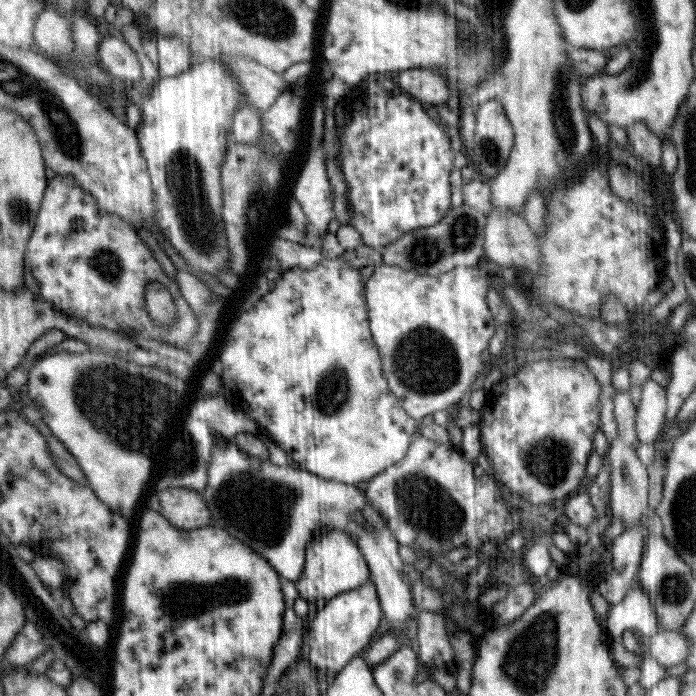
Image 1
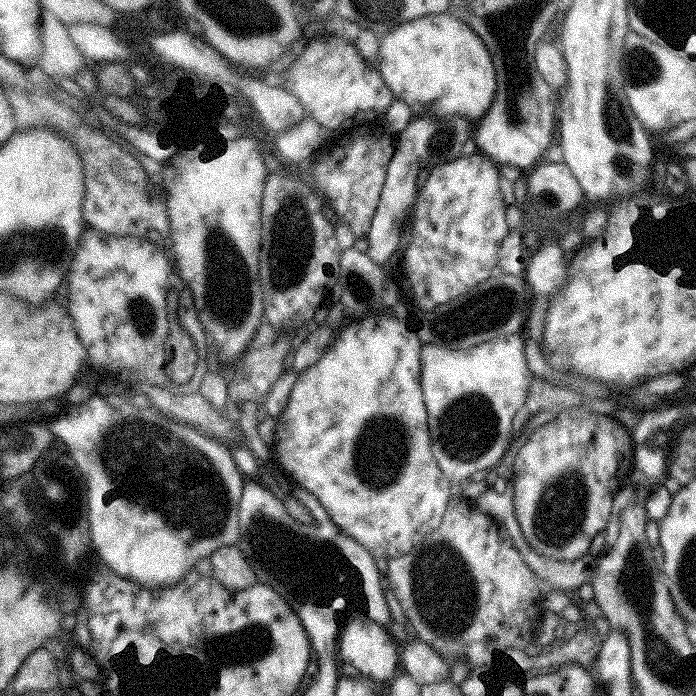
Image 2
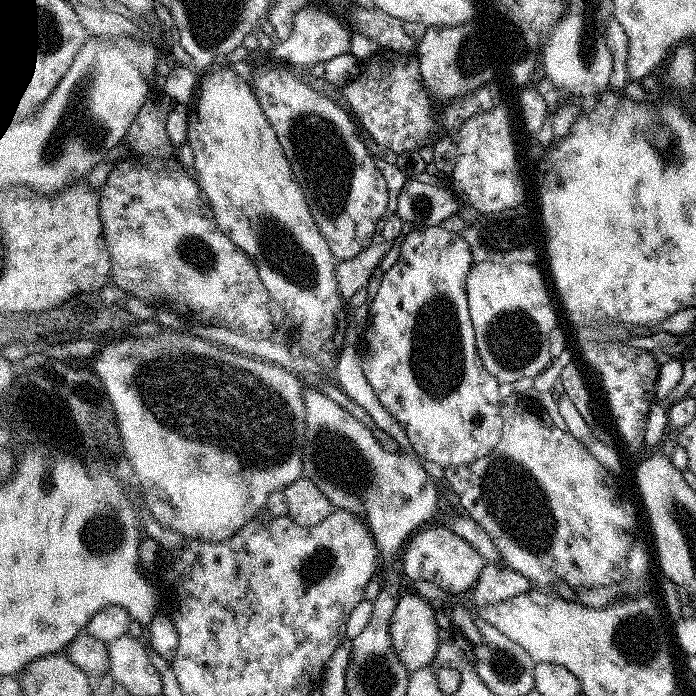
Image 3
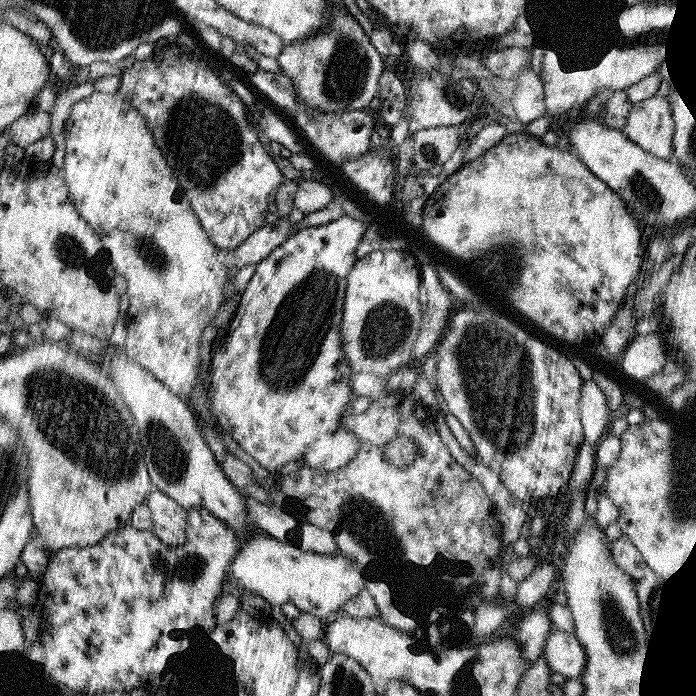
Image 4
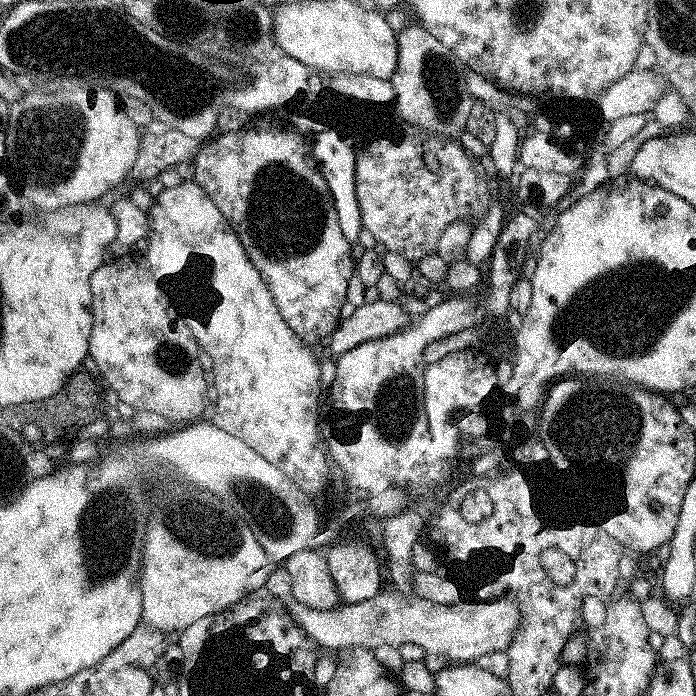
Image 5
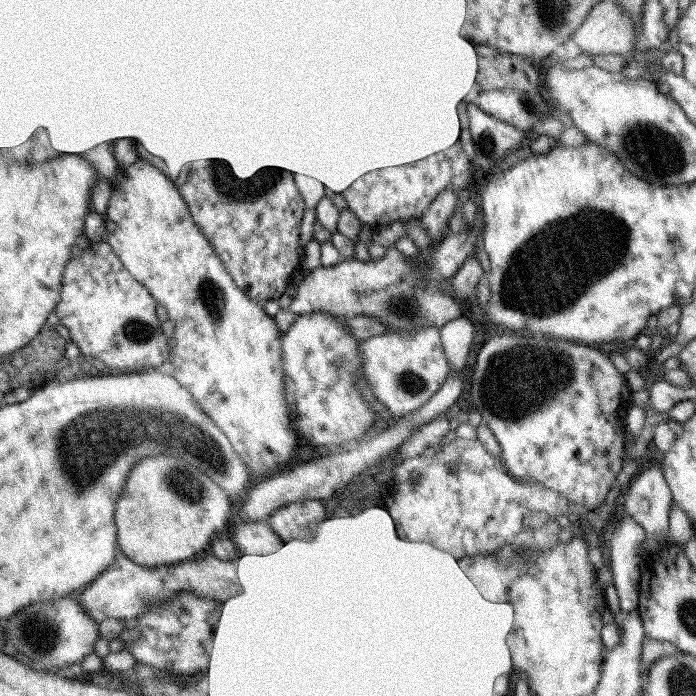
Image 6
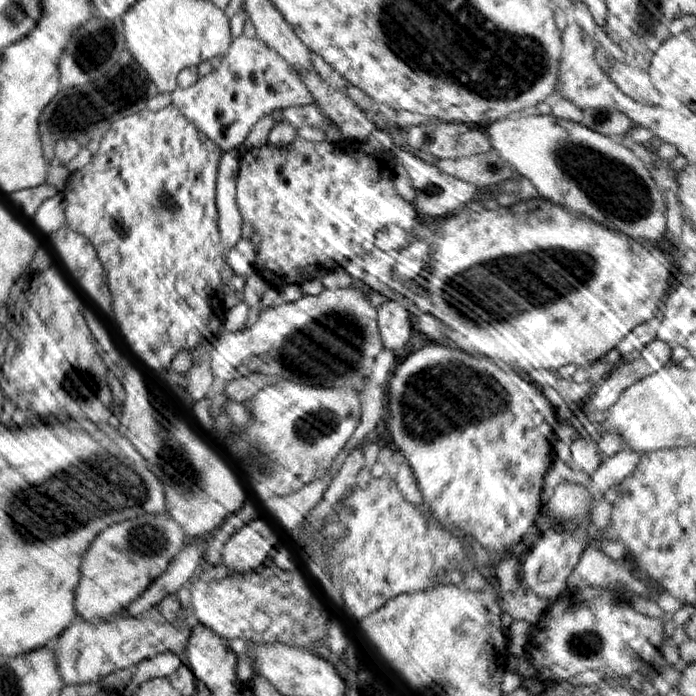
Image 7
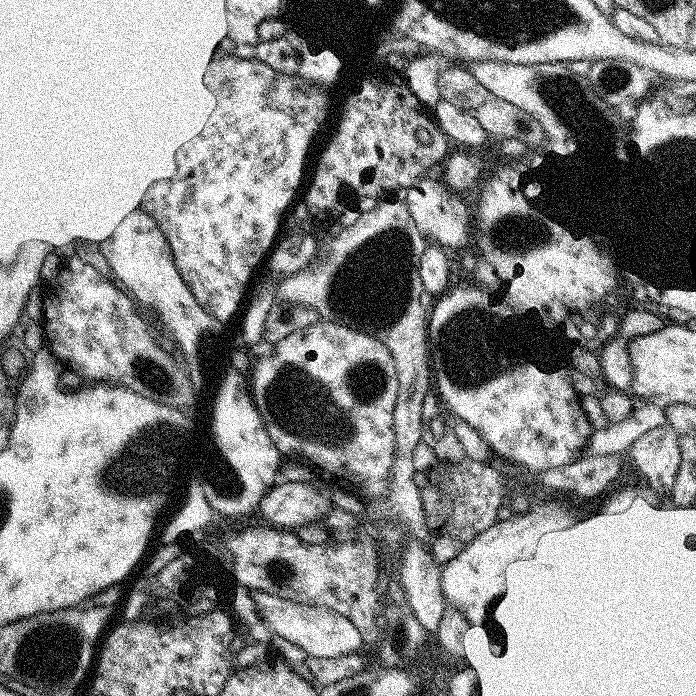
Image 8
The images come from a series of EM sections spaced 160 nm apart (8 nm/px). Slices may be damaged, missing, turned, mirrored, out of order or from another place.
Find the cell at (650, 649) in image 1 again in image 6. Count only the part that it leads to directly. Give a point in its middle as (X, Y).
(621, 682)

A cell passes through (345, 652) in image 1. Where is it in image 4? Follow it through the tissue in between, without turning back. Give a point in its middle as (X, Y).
(260, 654)

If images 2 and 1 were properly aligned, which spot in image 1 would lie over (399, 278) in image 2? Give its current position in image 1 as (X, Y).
(350, 209)

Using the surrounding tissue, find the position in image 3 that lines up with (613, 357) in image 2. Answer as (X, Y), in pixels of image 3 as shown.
(615, 298)

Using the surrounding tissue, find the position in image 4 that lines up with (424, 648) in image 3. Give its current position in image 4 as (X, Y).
(294, 673)

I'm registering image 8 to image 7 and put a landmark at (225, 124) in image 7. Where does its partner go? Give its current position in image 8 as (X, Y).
(310, 89)

